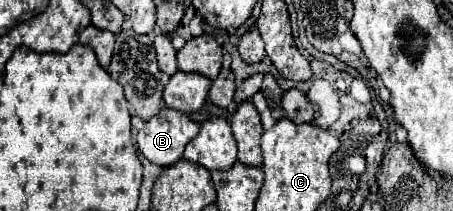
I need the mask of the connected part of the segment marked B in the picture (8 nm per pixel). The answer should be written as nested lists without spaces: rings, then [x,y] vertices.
[[[162,108],[154,118],[146,120],[136,136],[140,152],[158,166],[166,168],[178,162],[184,154],[186,144],[198,134],[198,124],[186,114]]]

